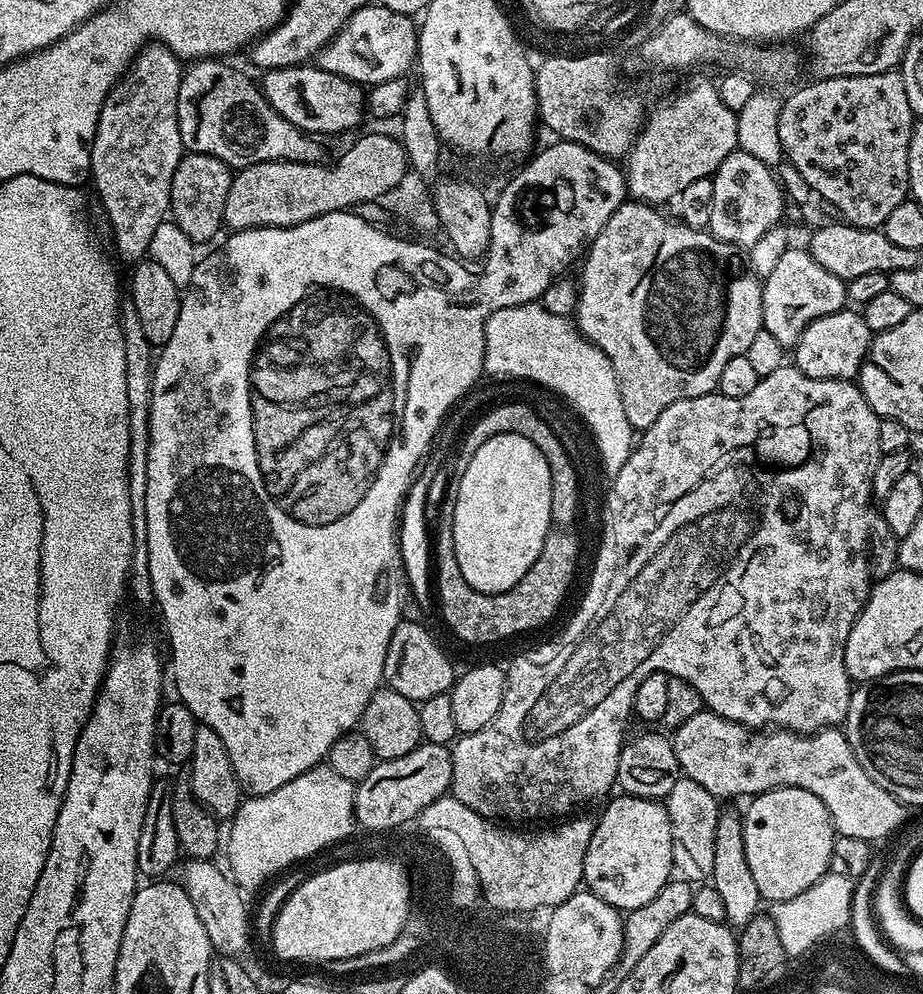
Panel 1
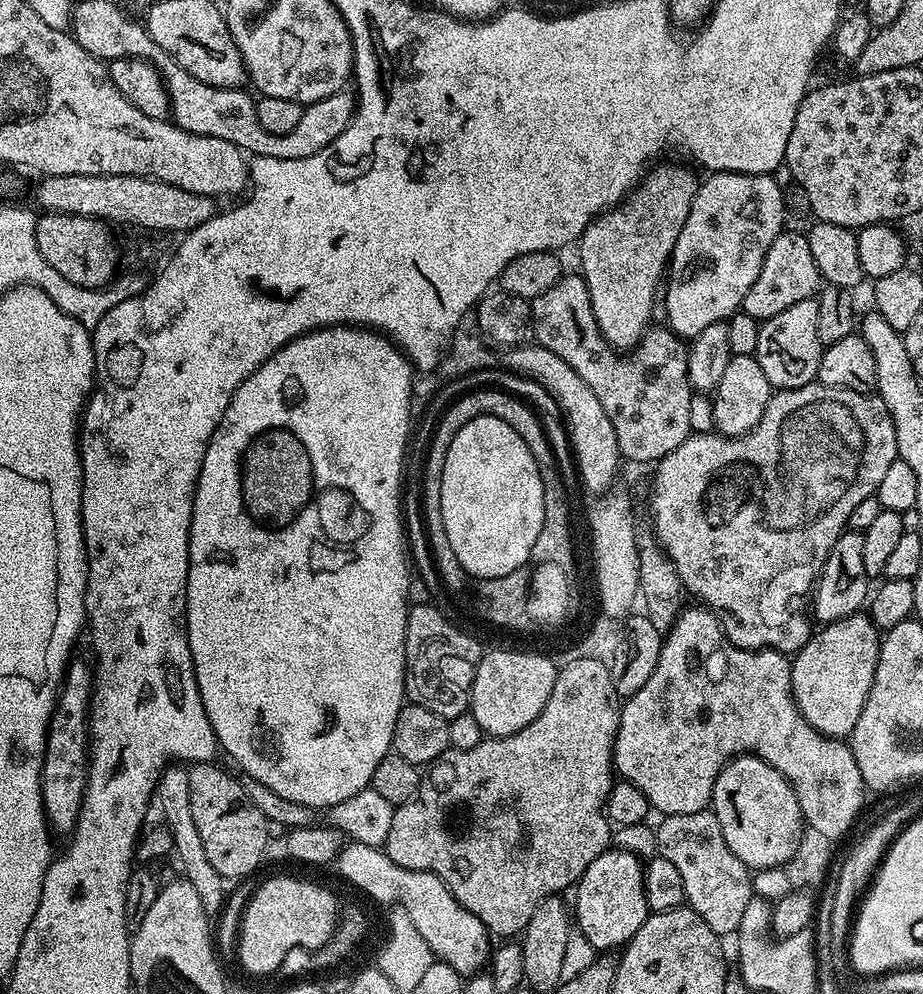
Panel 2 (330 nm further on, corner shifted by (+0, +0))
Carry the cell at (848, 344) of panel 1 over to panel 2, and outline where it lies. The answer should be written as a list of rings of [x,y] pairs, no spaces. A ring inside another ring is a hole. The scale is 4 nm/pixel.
[[[815,299],[803,300],[763,321],[758,334],[756,361],[762,366],[773,389],[801,388],[816,380],[820,365],[821,346],[818,342],[818,306]]]

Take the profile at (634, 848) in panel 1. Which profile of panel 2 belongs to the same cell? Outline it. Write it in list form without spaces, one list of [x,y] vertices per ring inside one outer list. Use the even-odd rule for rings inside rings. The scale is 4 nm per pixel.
[[[609,847],[608,851],[598,854],[590,866],[582,874],[582,878],[574,886],[576,892],[576,908],[574,904],[574,924],[581,934],[586,936],[590,945],[597,950],[620,950],[629,940],[638,934],[642,922],[648,917],[648,903],[644,893],[644,864],[632,852],[624,848]]]

